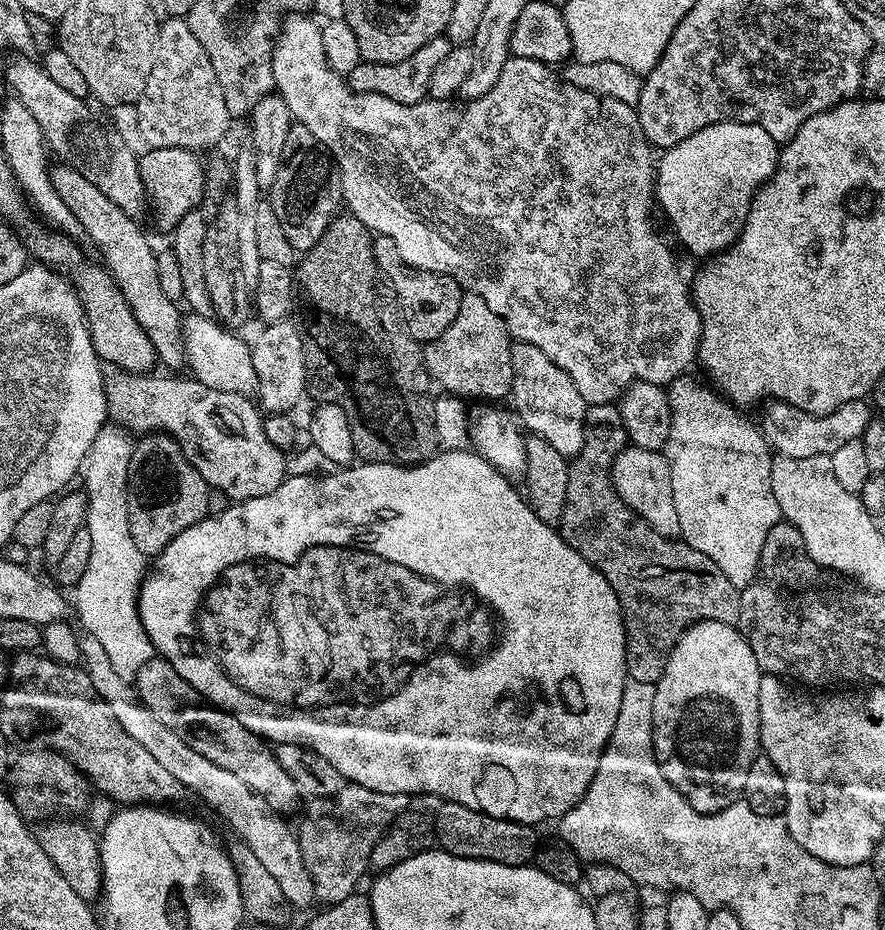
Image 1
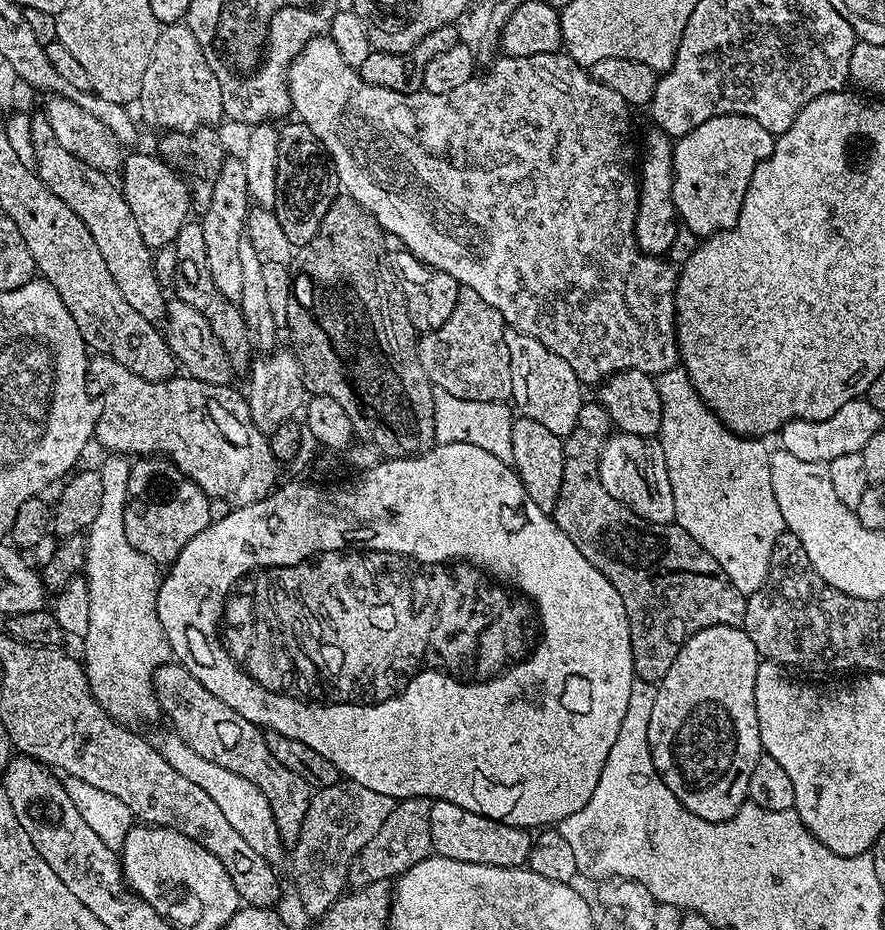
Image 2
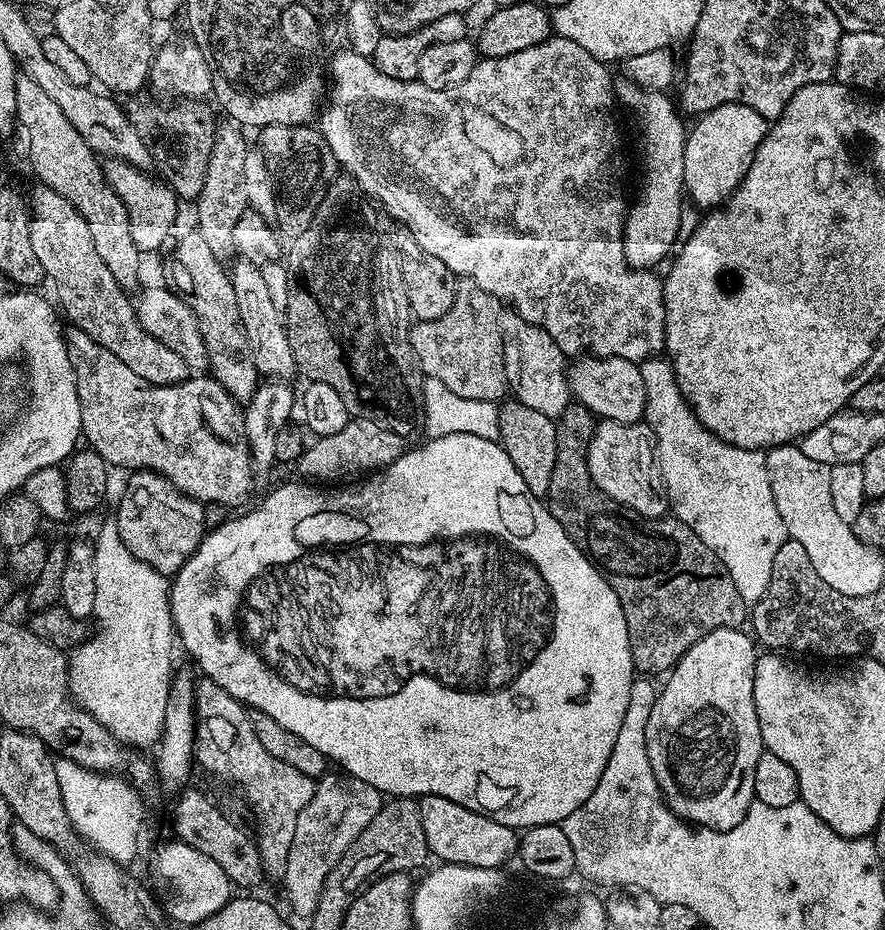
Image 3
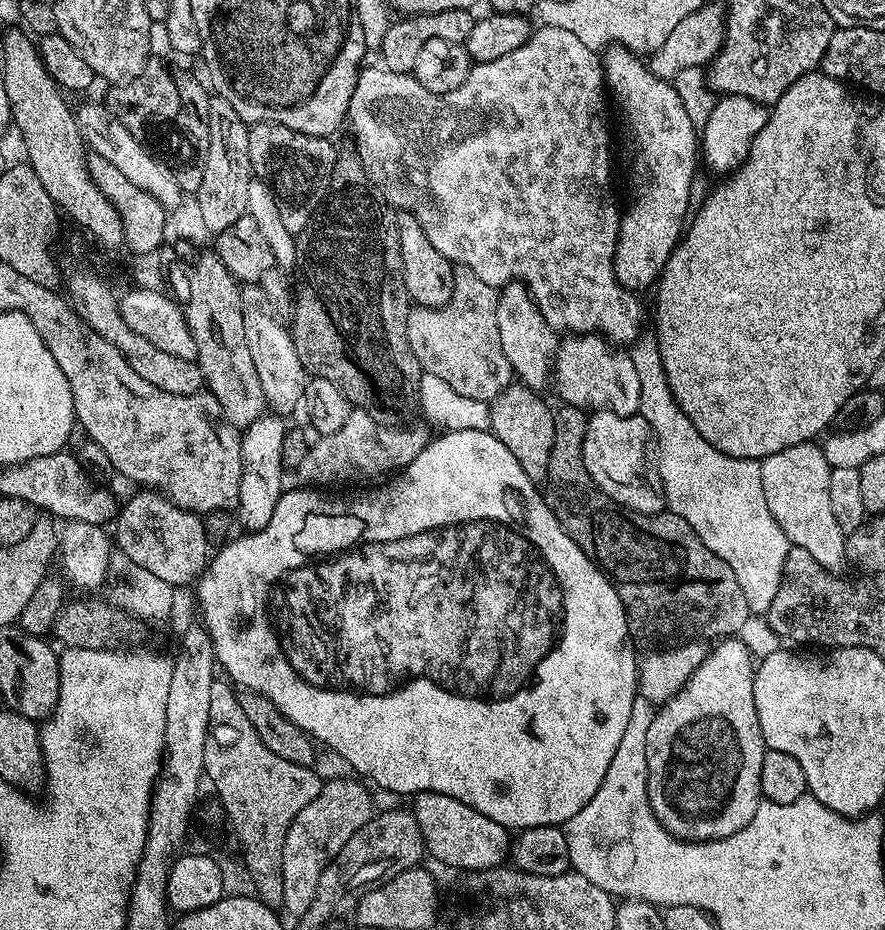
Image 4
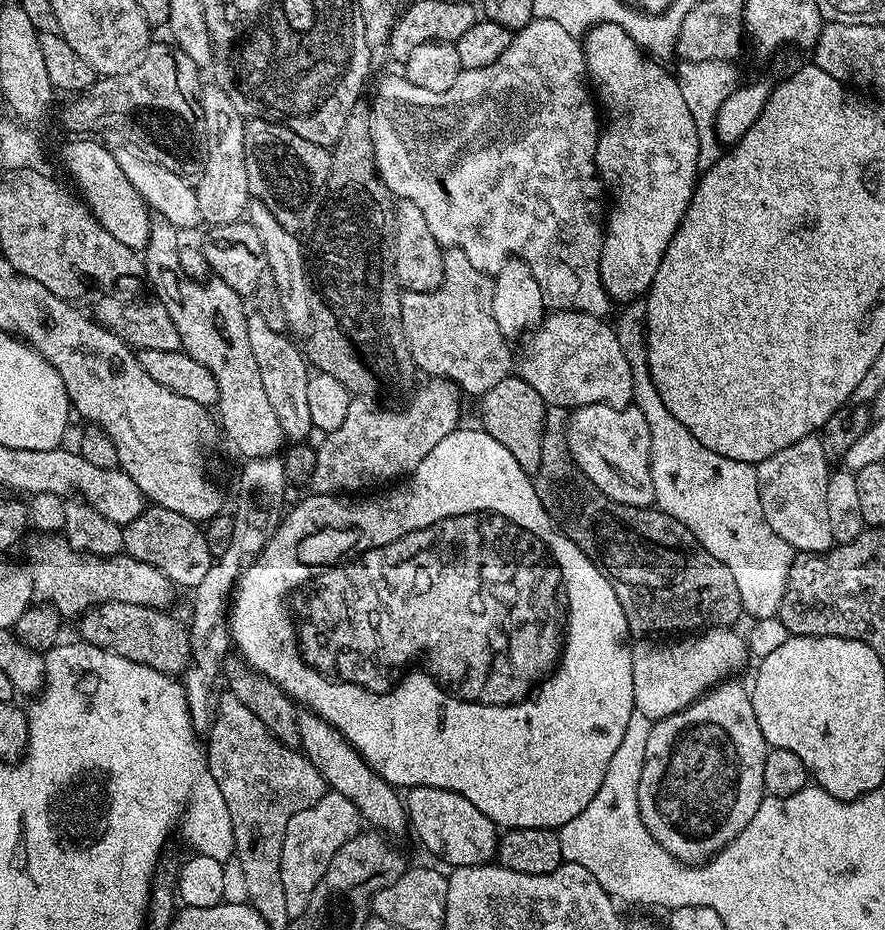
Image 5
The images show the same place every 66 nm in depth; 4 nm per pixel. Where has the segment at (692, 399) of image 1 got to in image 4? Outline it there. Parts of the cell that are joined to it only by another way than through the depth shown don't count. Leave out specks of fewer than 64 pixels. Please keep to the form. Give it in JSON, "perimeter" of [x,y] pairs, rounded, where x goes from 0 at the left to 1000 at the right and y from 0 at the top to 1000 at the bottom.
{"perimeter":[[[724,356],[721,365],[714,367],[708,375],[708,381],[712,389],[716,389],[716,398],[721,398],[721,412],[725,419],[721,446],[730,449],[732,463],[739,474],[739,498],[750,524],[750,541],[754,549],[775,557],[784,574],[789,574],[789,578],[793,578],[793,583],[798,583],[798,587],[802,587],[802,591],[807,591],[807,596],[811,596],[811,600],[819,602],[825,613],[829,613],[829,622],[834,622],[834,630],[838,630],[838,639],[843,642],[846,659],[867,659],[870,647],[875,647],[875,639],[879,639],[884,609],[888,604],[893,586],[884,566],[879,566],[879,561],[866,544],[859,496],[816,488],[816,484],[802,480],[798,471],[793,471],[793,467],[784,462],[784,454],[780,454],[775,445],[771,445],[757,419],[748,383],[744,376],[744,368],[736,356]]]}

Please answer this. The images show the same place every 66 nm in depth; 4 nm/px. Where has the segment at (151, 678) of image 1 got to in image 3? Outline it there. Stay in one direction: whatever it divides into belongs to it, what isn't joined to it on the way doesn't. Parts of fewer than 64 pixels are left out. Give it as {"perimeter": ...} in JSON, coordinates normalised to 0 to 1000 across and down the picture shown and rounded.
{"perimeter":[[[226,729],[220,732],[220,738],[220,820],[258,843],[268,843],[272,854],[285,863],[285,873],[289,876],[287,902],[296,935],[304,947],[320,947],[323,923],[328,923],[328,905],[332,905],[332,891],[337,889],[337,875],[341,875],[346,862],[355,858],[357,839],[307,814],[296,798],[292,798],[292,789],[287,789],[281,762],[255,746],[246,733]]]}

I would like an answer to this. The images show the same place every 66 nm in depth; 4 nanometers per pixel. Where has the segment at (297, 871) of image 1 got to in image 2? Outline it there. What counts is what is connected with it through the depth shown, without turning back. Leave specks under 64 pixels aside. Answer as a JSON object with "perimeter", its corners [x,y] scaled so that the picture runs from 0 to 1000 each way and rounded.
{"perimeter":[[[198,789],[185,791],[179,796],[179,803],[188,819],[192,819],[192,824],[197,824],[197,828],[201,828],[206,837],[219,841],[219,845],[224,845],[238,860],[246,862],[246,868],[251,870],[251,875],[258,881],[260,888],[264,888],[264,892],[269,892],[269,898],[278,905],[282,905],[282,911],[292,918],[296,918],[296,923],[301,923],[303,929],[312,931],[320,920],[322,924],[323,909],[314,897],[305,862],[301,862],[296,849],[292,849],[292,845],[287,845],[282,837],[273,837],[273,832],[264,832],[264,828],[246,824],[246,819],[228,815],[228,811],[219,811],[219,806],[215,806],[215,802],[205,791]]]}

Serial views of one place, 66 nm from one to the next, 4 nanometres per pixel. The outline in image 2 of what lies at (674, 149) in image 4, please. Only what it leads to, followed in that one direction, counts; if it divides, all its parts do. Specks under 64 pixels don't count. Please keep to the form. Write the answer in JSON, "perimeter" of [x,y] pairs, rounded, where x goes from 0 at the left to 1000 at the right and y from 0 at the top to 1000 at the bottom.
{"perimeter":[[[745,140],[737,143],[725,155],[725,171],[721,176],[723,216],[719,231],[719,263],[732,275],[749,276],[762,260],[765,247],[765,230],[759,212],[759,161],[760,152]]]}

